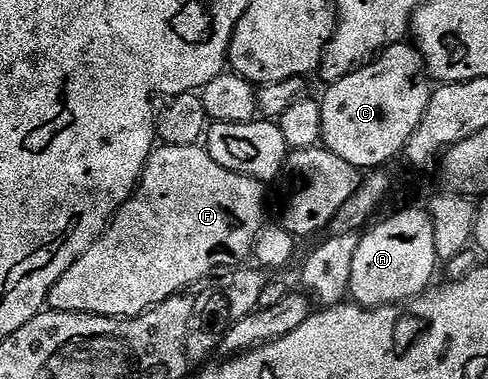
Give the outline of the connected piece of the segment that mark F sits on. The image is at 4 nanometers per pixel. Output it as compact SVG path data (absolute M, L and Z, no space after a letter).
M160 144L143 169L138 186L131 198L111 218L111 224L57 279L49 291L47 305L57 313L92 313L98 317L139 317L165 303L165 299L198 286L202 277L222 265L235 267L255 251L255 241L263 230L264 186L253 177L234 173L211 158L199 145L177 147Z

